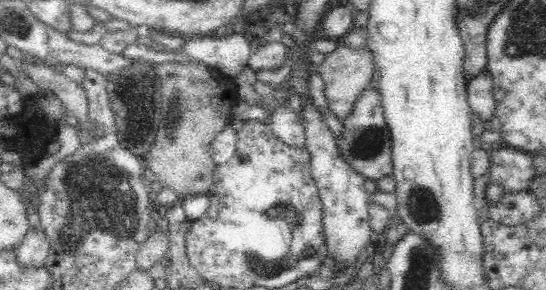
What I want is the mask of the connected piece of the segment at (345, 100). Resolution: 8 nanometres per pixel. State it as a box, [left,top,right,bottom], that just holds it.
[309,41,376,122]

